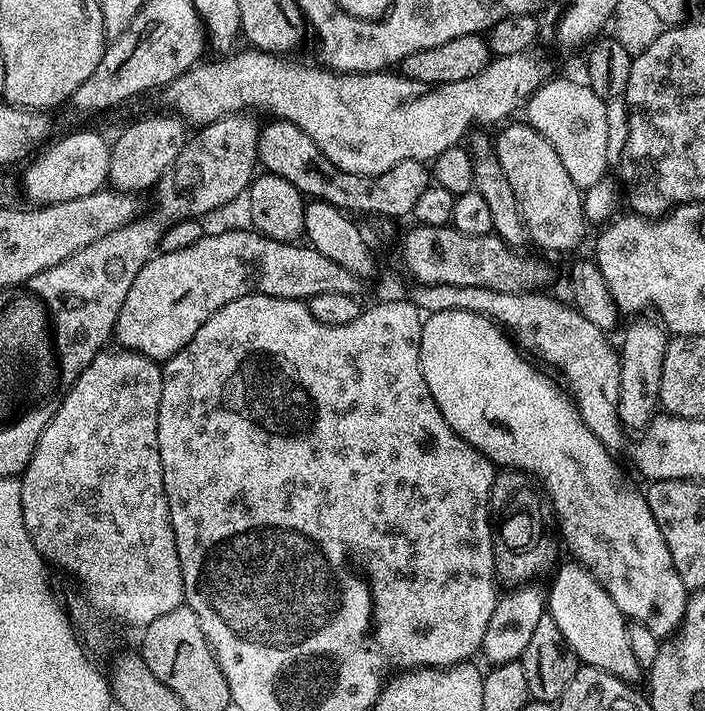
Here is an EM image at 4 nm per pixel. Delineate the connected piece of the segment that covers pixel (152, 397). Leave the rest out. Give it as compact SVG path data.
M101 350L96 353L96 357L86 366L86 370L82 370L82 374L72 383L72 389L65 394L54 418L50 418L46 430L42 430L34 454L19 477L22 518L40 555L45 561L52 563L53 560L58 567L65 568L80 583L80 588L84 591L84 596L89 600L93 609L116 613L116 616L121 619L120 624L124 626L127 624L146 626L162 618L162 614L170 614L170 610L181 607L185 603L182 566L178 558L178 546L174 542L174 530L168 517L168 499L164 489L162 458L158 450L158 410L162 402L164 374L161 365L149 356L139 356L137 352L127 350L108 351Z

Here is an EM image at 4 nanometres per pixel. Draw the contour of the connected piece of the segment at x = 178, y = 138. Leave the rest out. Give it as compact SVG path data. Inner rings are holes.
M179 118L171 119L140 120L130 125L116 141L111 141L106 180L115 191L140 194L143 188L151 189L172 165L174 158L178 158L186 139L186 124Z

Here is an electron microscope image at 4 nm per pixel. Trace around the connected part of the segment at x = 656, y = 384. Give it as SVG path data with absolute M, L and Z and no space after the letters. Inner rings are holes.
M659 319L636 320L624 332L624 341L618 344L620 358L620 397L616 412L625 429L643 429L652 419L658 408L660 398L660 379L662 378L662 358L668 349L670 339Z

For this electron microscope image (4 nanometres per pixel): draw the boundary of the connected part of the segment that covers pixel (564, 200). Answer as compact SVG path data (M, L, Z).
M512 122L505 123L499 129L501 132L495 133L494 147L498 162L502 166L502 174L506 174L506 182L510 182L510 190L514 192L527 239L533 240L544 252L572 252L579 246L580 239L584 236L584 228L586 229L581 189L577 188L570 174L566 174L566 168L562 166L562 160L558 158L554 148L532 129L531 124L510 123Z

